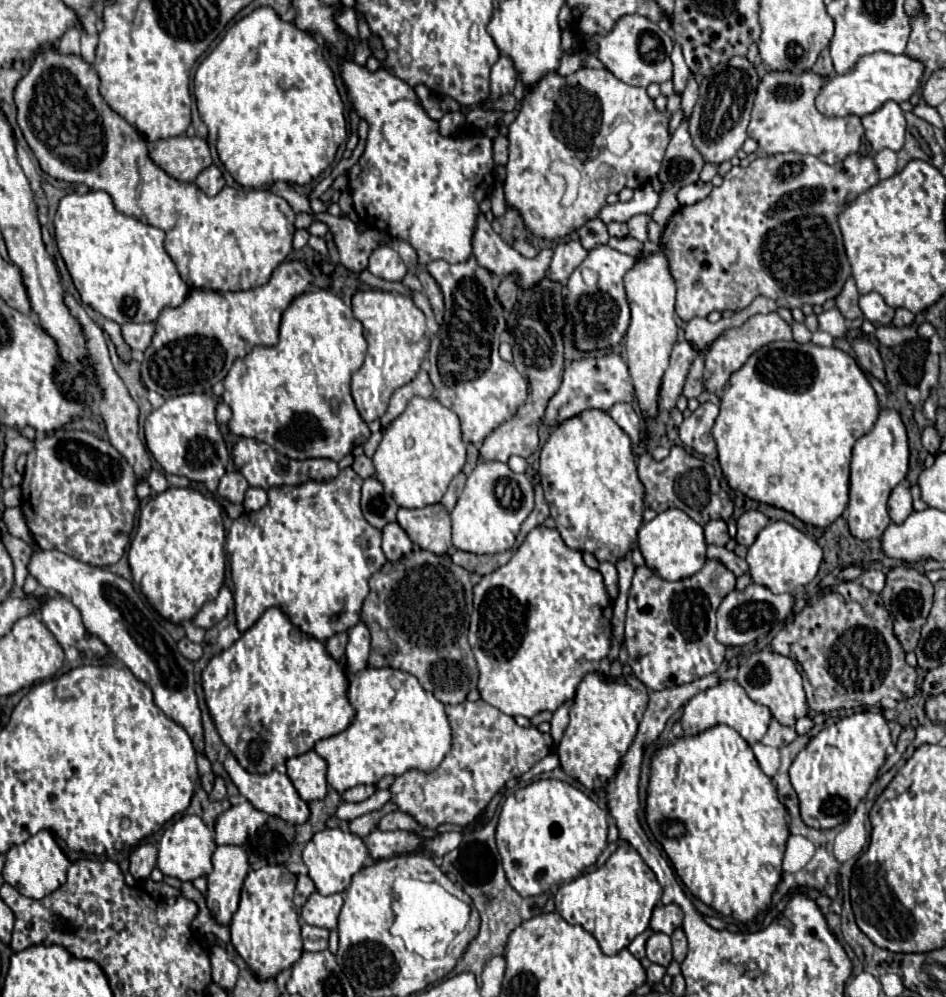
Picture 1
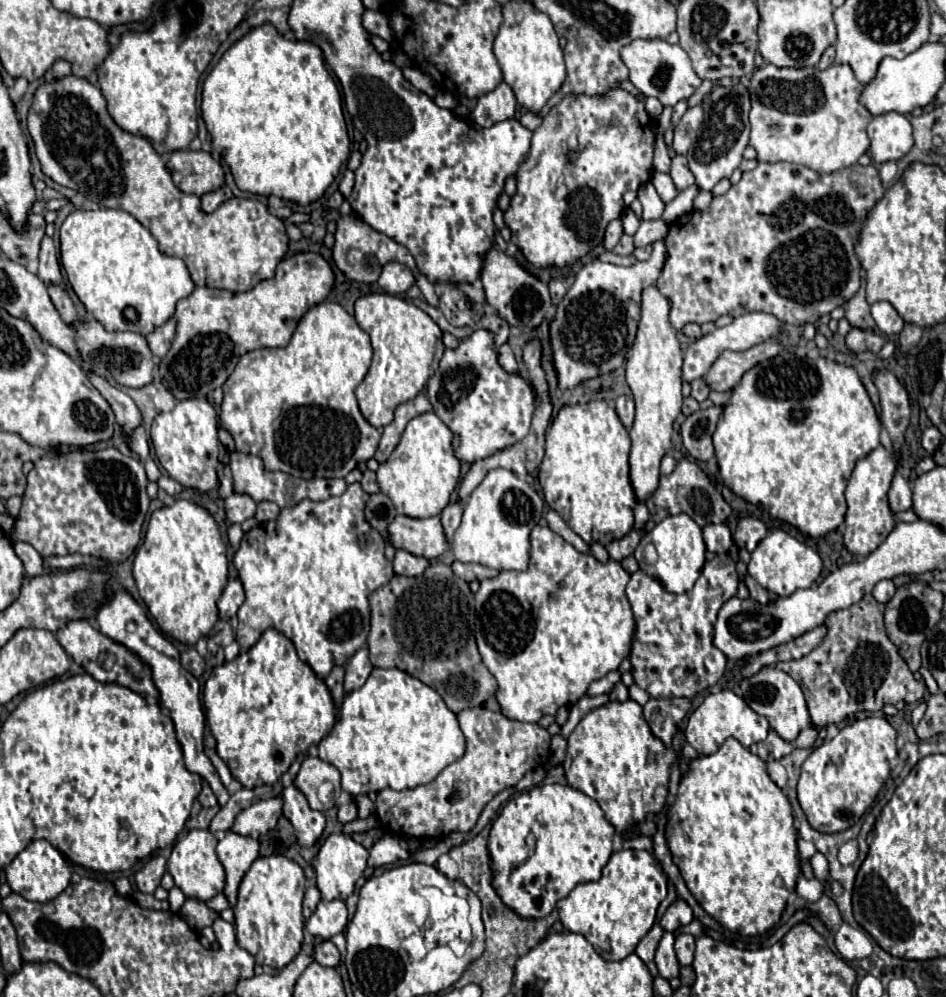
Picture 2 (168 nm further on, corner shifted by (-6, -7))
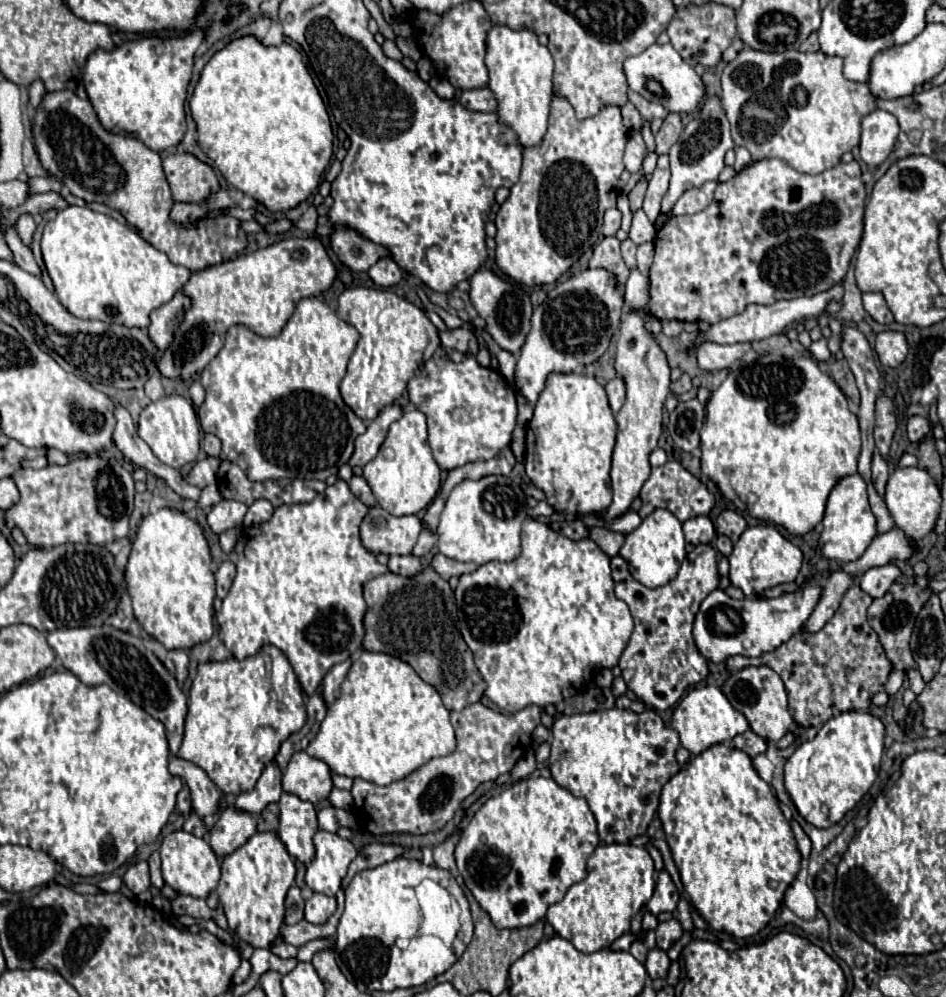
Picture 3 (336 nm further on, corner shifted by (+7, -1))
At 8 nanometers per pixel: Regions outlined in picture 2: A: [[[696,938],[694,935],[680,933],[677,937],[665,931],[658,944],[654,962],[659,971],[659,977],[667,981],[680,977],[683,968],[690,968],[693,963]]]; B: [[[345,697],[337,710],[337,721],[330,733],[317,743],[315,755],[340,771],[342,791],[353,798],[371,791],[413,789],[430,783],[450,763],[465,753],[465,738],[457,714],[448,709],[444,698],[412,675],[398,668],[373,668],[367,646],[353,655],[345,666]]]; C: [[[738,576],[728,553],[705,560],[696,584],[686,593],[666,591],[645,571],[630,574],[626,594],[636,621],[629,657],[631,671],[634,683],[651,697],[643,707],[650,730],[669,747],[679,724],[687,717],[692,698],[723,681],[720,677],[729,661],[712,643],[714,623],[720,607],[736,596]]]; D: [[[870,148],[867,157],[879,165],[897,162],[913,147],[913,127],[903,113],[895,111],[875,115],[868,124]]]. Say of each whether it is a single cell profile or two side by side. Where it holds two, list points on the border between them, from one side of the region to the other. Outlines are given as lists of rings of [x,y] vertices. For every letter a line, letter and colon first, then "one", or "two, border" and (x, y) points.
A: two, border (675, 937), (673, 942), (675, 957), (682, 968)
B: two, border (372, 667), (367, 679), (358, 688), (345, 694)
C: two, border (651, 698), (684, 697), (690, 700)
D: one

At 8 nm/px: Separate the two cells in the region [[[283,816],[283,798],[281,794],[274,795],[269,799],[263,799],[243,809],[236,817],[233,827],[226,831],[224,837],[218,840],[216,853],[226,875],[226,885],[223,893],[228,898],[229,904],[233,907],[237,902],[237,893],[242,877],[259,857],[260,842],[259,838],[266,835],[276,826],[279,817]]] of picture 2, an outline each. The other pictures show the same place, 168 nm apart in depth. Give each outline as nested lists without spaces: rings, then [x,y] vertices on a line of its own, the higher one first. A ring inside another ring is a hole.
[[[277,794],[243,809],[236,817],[231,831],[259,839],[276,826],[281,816],[283,816],[283,798],[281,794]]]
[[[228,829],[224,837],[218,840],[216,853],[226,875],[223,893],[233,907],[237,902],[237,893],[242,877],[259,857],[260,842],[257,838],[240,835]]]

